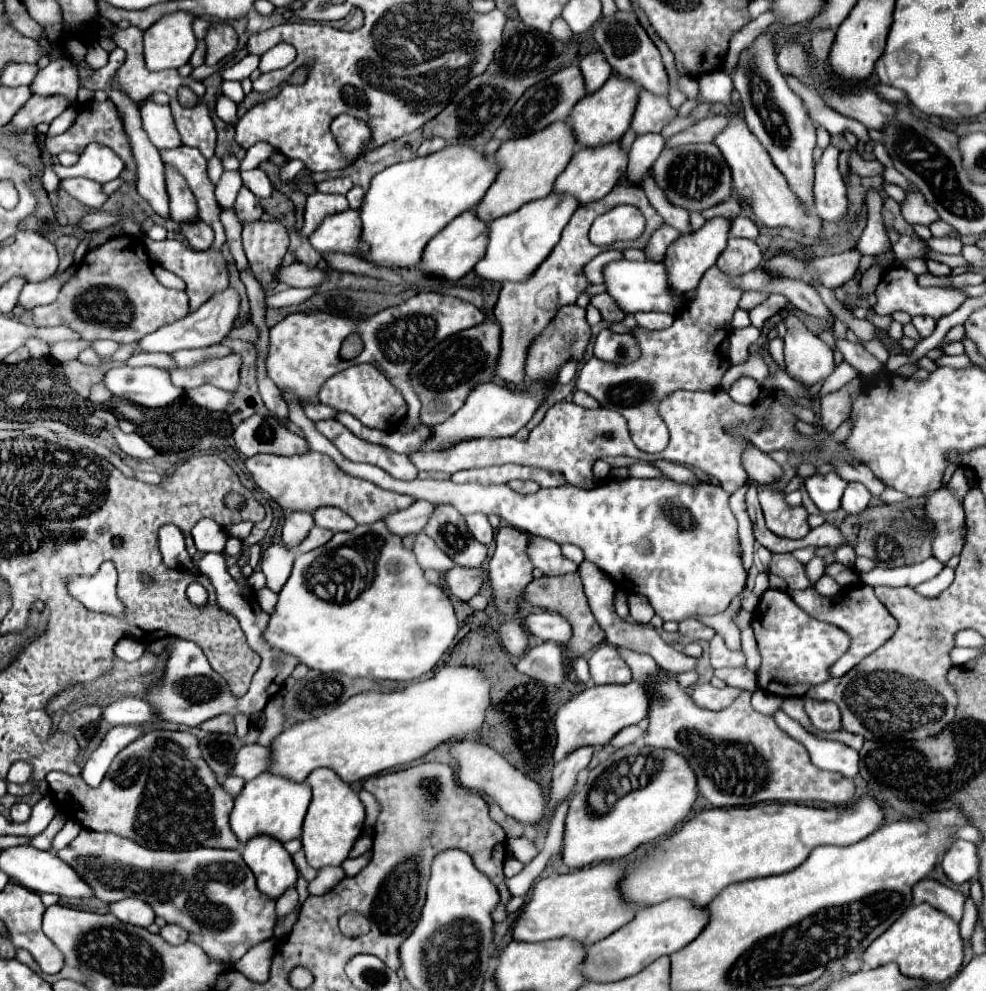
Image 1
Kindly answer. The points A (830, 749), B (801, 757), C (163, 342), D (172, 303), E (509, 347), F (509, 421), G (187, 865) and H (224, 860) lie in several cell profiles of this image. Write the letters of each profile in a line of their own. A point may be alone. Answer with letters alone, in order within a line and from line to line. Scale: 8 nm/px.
A
B
C
D
E
F
G H

